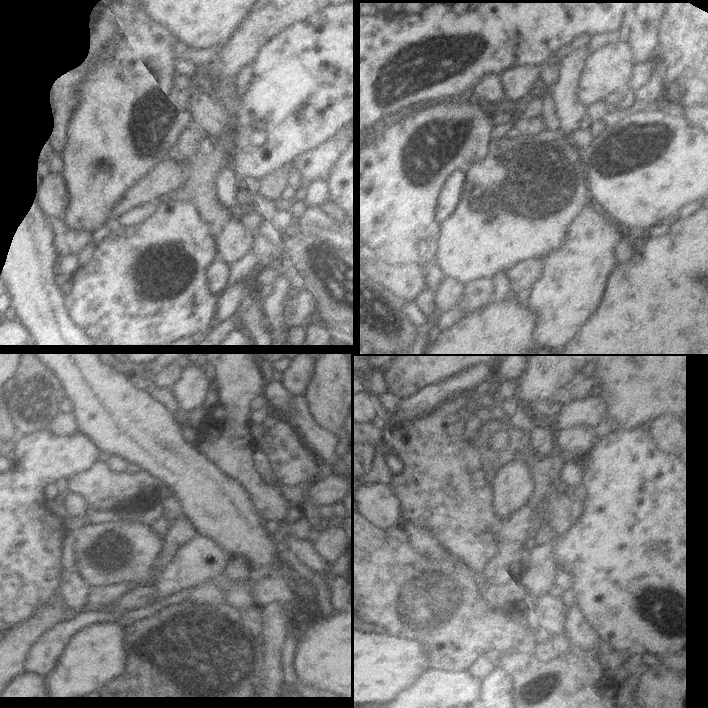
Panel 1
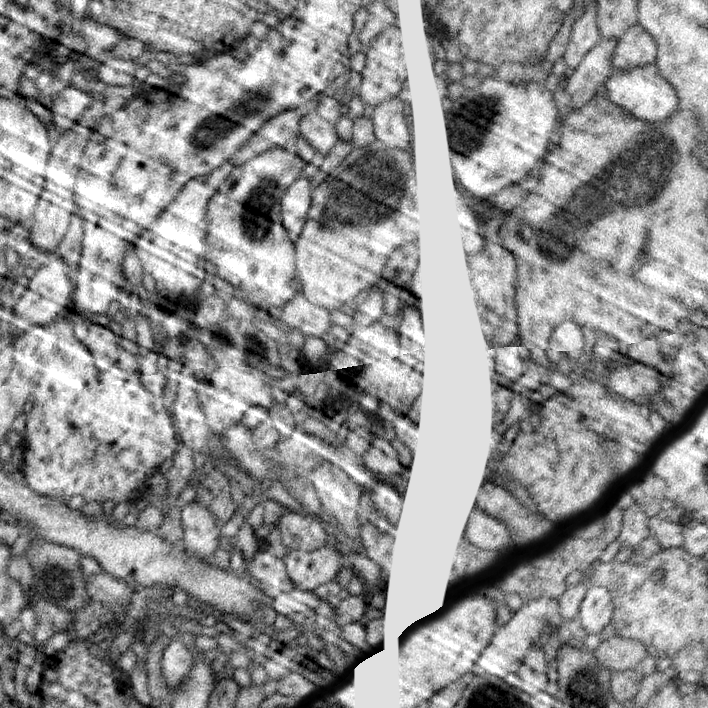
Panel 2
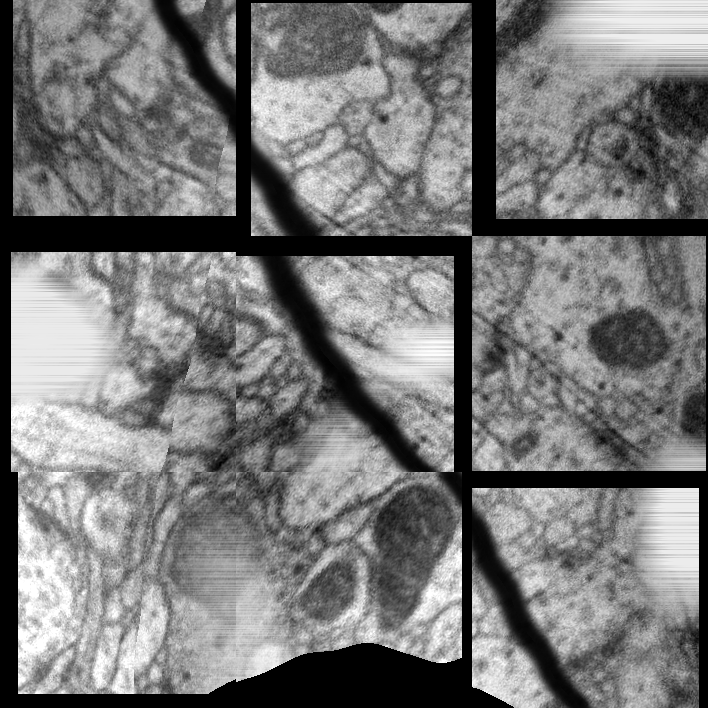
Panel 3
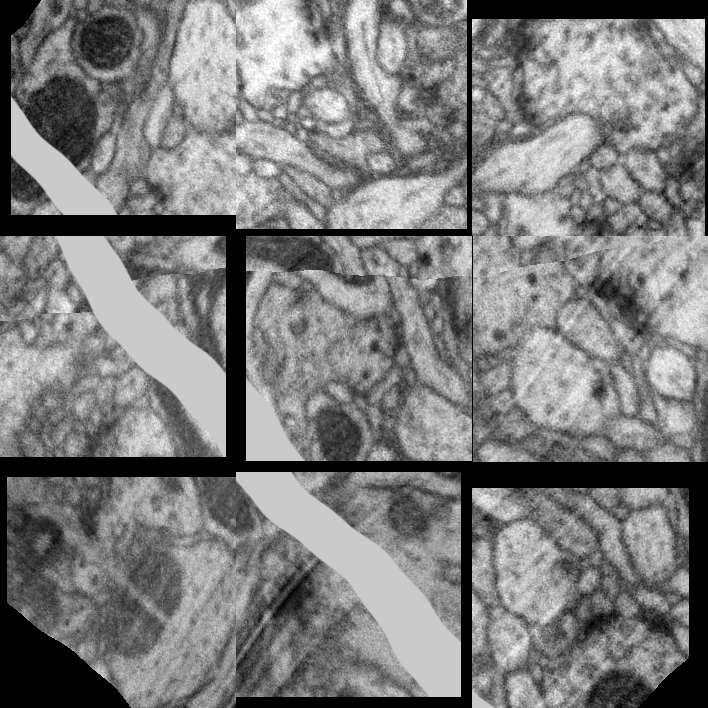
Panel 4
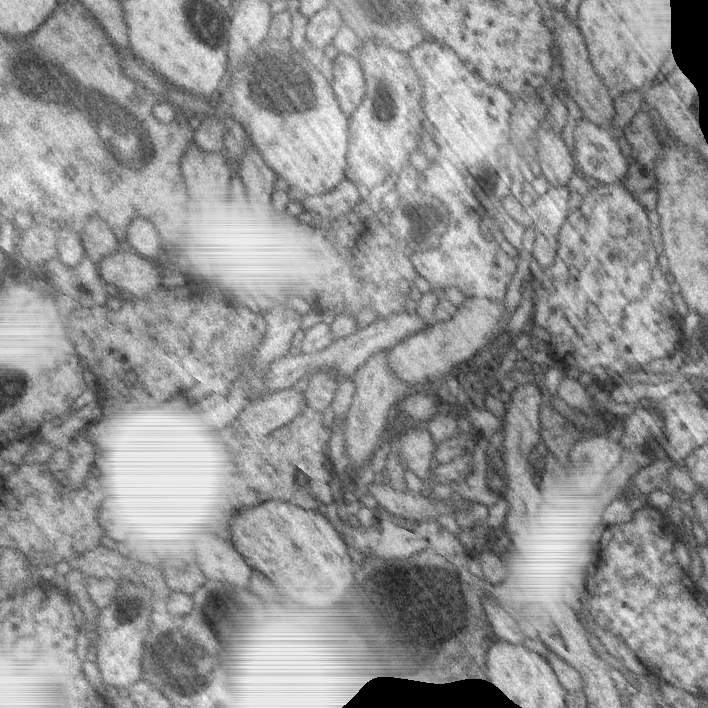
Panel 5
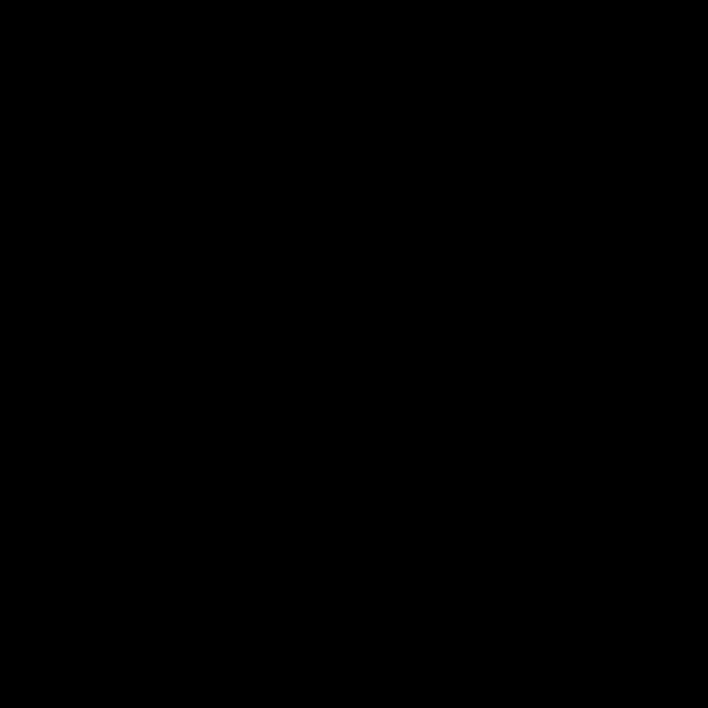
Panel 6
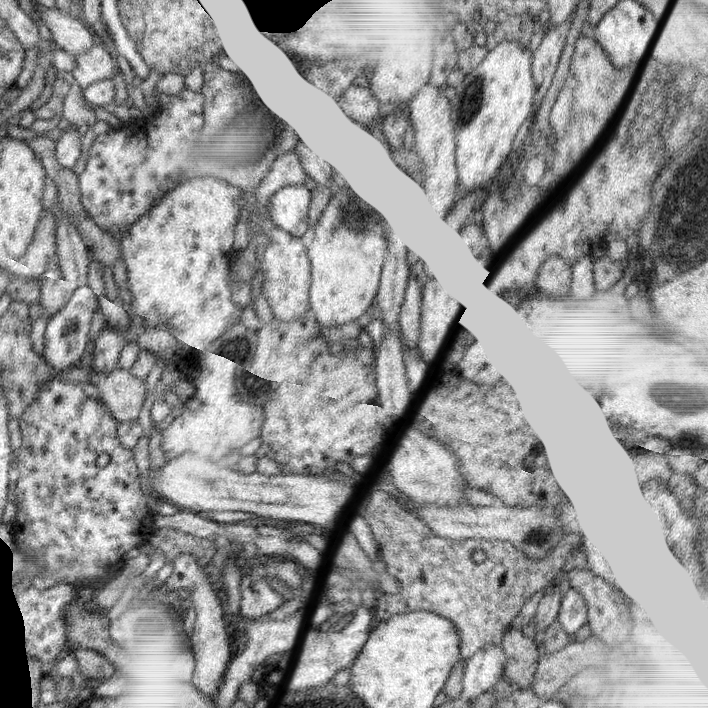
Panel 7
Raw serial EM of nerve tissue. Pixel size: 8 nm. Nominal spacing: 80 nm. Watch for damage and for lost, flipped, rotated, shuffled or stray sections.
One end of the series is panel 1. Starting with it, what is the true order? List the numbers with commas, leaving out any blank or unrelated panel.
1, 3, 2, 5, 7, 4

